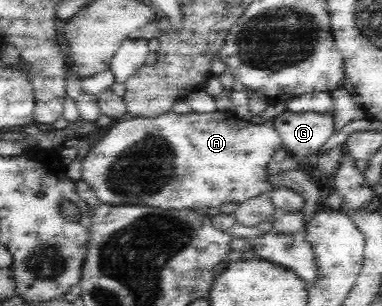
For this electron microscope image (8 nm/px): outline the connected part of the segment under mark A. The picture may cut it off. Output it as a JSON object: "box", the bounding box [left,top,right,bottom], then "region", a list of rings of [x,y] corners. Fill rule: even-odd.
{"box":[82,111,282,209],"region":[[[173,111],[158,117],[129,116],[120,119],[82,160],[82,181],[89,186],[99,204],[105,206],[143,205],[157,209],[201,209],[219,207],[229,201],[243,203],[258,194],[271,194],[267,163],[282,148],[274,121],[253,125],[230,112],[177,114]]]}

